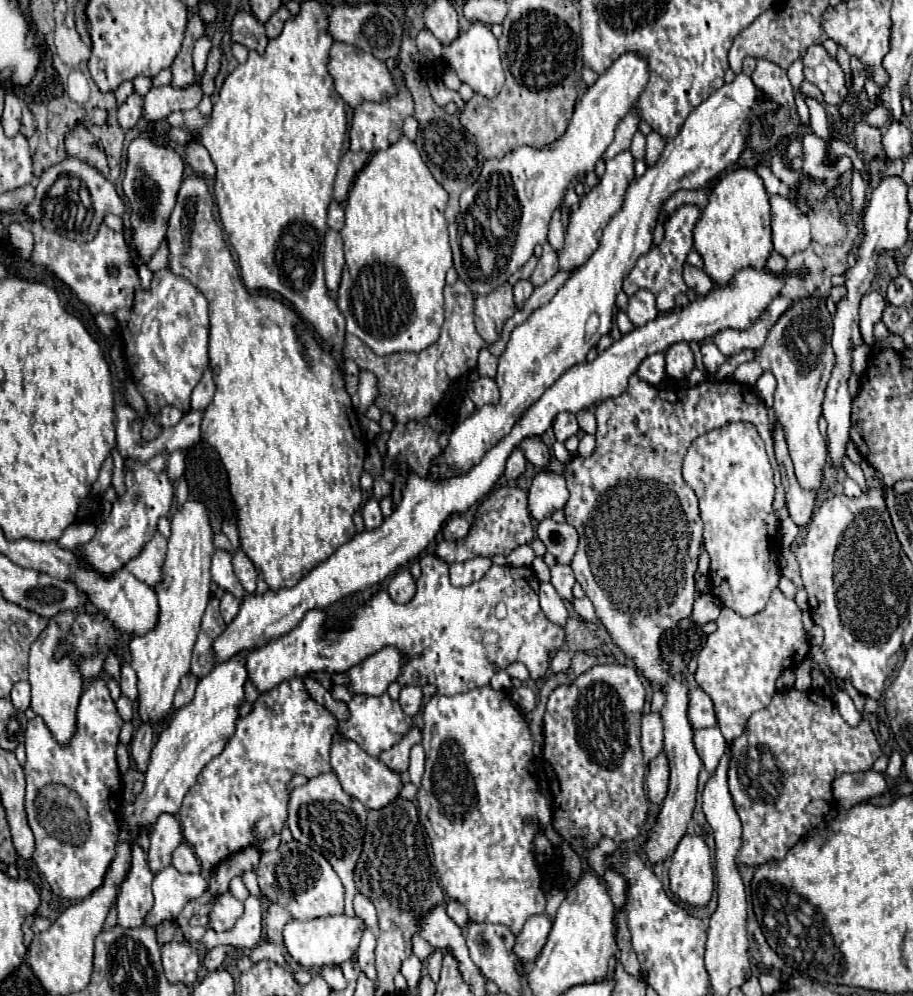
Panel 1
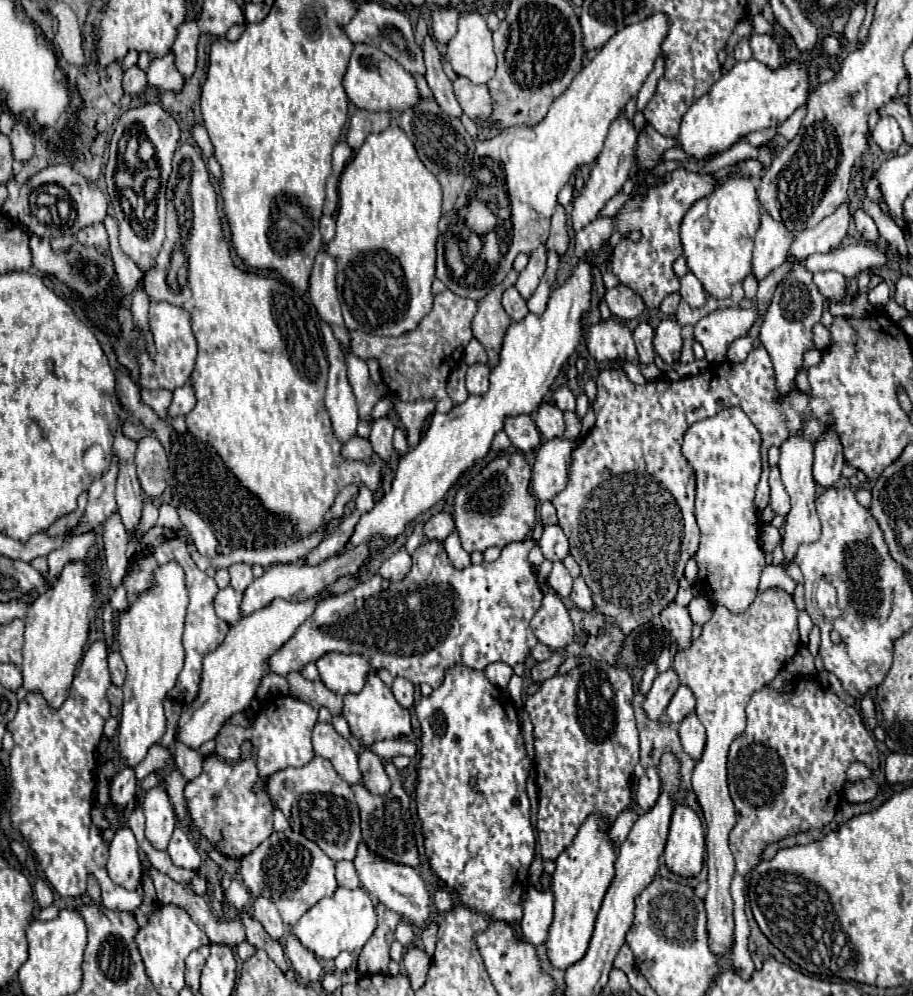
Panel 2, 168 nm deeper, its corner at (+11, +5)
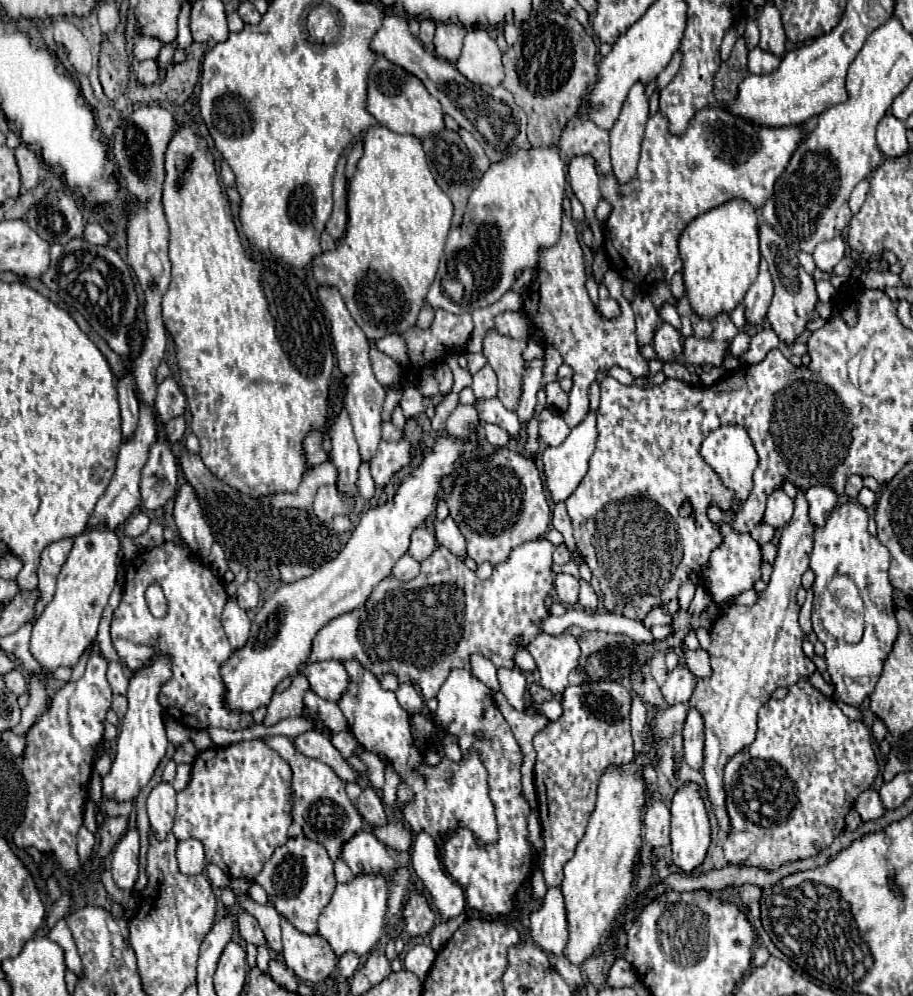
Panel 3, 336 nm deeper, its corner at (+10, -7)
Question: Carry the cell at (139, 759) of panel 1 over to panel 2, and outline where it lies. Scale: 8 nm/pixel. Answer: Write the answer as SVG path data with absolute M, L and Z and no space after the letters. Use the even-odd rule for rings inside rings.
M124 766L112 780L112 786L110 786L110 800L114 804L120 804L120 806L126 806L134 794L136 794L136 776L134 776L134 768L130 766Z

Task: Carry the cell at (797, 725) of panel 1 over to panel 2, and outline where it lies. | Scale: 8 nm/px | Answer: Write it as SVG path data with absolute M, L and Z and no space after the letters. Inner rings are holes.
M802 680L798 682L796 686L792 686L792 690L788 692L778 692L778 690L772 690L768 686L764 686L762 690L754 692L748 706L746 706L746 730L742 732L740 738L736 738L730 746L730 754L728 754L728 786L730 786L730 794L732 794L732 800L734 800L734 806L736 806L736 826L732 828L730 832L730 850L736 858L736 874L732 878L732 898L734 898L734 920L736 920L736 930L734 930L734 950L732 950L732 956L730 956L730 964L734 968L734 972L742 978L742 980L750 980L752 974L754 974L754 962L748 954L748 936L750 936L750 928L748 928L748 920L746 920L746 914L744 914L744 876L758 864L764 848L788 834L798 834L798 832L804 832L804 830L810 830L810 828L820 828L820 826L826 826L832 818L834 818L834 812L836 812L836 806L840 804L840 786L844 784L846 780L846 770L848 766L854 762L854 760L860 760L860 762L866 762L870 768L878 768L878 750L876 750L876 744L874 744L874 738L870 736L870 732L866 732L866 726L858 714L856 708L852 706L846 706L832 690L824 690L822 684L818 682L812 682L812 680Z

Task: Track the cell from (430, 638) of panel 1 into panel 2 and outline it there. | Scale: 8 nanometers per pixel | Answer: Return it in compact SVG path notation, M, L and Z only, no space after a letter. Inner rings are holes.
M532 538L524 542L512 542L502 548L502 554L494 562L472 564L464 570L454 570L448 562L442 542L430 540L416 548L412 558L412 570L402 582L388 582L380 574L368 576L352 590L344 594L330 594L316 602L314 614L298 626L294 636L278 648L268 660L268 672L286 676L292 670L302 670L308 662L330 652L360 654L370 660L372 668L386 668L392 676L402 676L414 686L430 684L438 688L446 672L460 664L472 670L484 670L492 662L504 662L508 666L524 664L536 646L538 638L532 634L530 618L540 608L540 586L528 562L528 552L536 542Z

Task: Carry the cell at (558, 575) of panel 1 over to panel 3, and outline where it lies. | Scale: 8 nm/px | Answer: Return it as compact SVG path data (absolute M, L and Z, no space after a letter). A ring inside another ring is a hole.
M557 574L555 576L555 590L563 604L577 604L579 594L579 580L569 574Z

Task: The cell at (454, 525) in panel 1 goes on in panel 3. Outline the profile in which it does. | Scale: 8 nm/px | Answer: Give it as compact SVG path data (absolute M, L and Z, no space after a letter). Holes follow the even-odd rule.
M419 526L415 528L415 532L411 534L411 546L409 546L409 554L417 560L417 562L423 562L433 550L435 550L435 536L429 528L425 526Z

